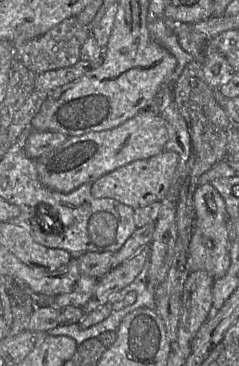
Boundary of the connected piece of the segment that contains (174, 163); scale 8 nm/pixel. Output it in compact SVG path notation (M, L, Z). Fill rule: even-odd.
M163 150L158 155L133 161L100 177L91 185L91 194L95 198L111 198L134 209L153 202L162 202L169 194L179 164L179 155Z

